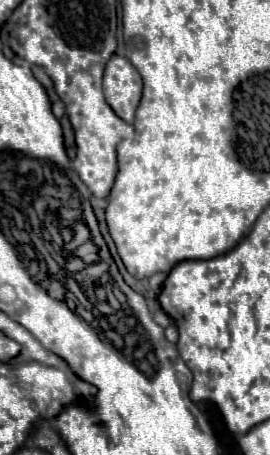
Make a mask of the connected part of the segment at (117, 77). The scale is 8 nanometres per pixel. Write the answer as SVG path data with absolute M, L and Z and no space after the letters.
M114 54L104 70L104 96L110 108L128 124L134 122L134 112L142 96L142 78L138 70L124 58Z

